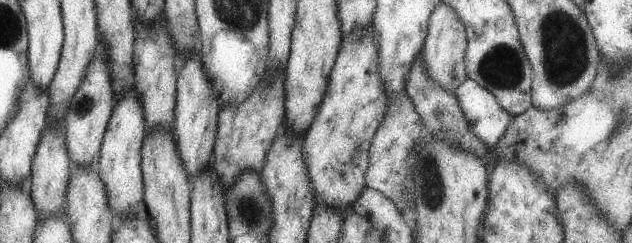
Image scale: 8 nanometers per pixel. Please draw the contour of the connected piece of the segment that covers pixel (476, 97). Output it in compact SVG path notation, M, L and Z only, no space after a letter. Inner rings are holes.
M470 78L463 80L453 93L470 133L491 148L503 136L511 114L495 102L495 96L489 90L481 88Z

